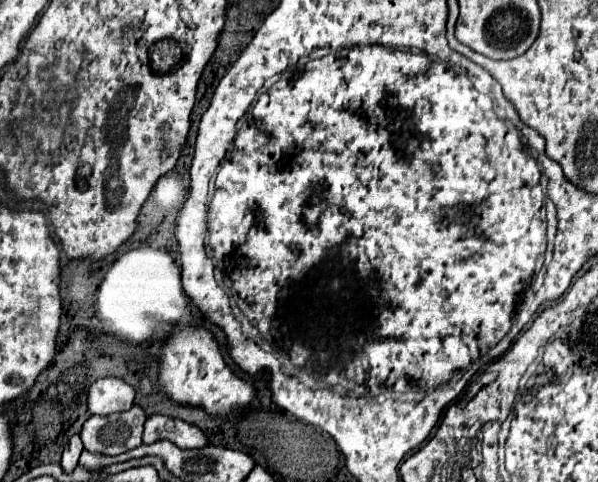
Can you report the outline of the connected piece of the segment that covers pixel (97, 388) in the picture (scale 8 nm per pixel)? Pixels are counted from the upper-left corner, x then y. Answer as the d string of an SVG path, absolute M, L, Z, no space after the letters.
M104 377L92 383L88 393L88 411L109 415L128 411L134 405L134 389L118 377Z

